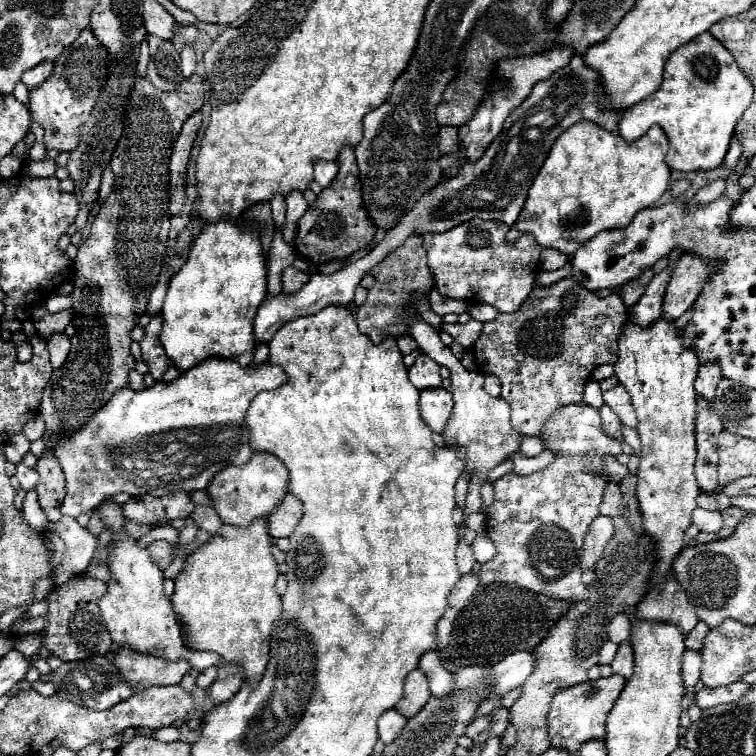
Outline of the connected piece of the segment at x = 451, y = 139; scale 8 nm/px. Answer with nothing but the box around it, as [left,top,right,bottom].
[438,127,458,153]

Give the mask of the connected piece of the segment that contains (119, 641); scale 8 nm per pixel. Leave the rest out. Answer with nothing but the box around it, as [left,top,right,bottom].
[98,501,220,669]

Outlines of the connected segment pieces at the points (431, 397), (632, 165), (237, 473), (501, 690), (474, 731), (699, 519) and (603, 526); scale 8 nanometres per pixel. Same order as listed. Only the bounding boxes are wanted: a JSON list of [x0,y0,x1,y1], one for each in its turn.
[[420,389,452,433],[506,121,670,257],[208,453,288,527],[490,651,534,695],[466,715,490,737],[694,509,722,533],[582,515,614,569]]

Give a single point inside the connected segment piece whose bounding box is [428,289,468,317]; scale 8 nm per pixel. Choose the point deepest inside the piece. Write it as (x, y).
(441, 305)

